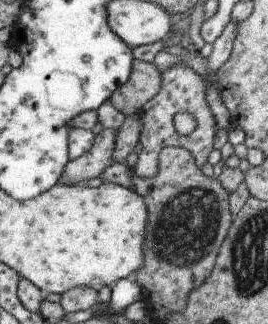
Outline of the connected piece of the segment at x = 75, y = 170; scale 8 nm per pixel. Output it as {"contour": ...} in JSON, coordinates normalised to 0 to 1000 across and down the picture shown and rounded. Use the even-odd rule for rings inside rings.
{"contour":[[[381,392],[366,414],[347,417],[336,457],[246,506],[216,562],[291,571],[287,562],[313,568],[313,556],[369,543],[396,512],[418,506],[429,414],[425,398]]]}

